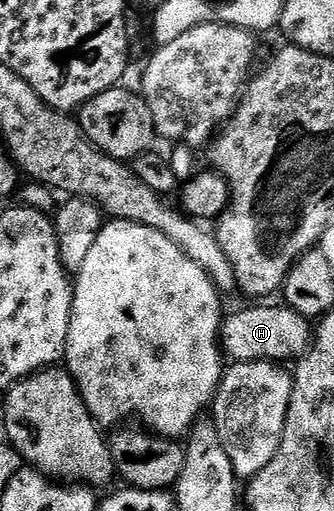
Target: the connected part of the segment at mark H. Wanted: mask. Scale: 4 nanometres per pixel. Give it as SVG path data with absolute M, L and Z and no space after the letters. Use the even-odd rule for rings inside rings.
M252 303L249 309L240 309L223 318L220 327L220 344L225 358L238 361L274 361L288 363L308 352L314 336L309 318L283 304Z

